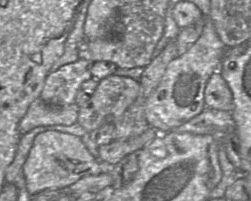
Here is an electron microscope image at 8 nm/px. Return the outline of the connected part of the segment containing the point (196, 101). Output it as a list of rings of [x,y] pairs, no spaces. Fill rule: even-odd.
[[[206,19],[199,39],[186,53],[169,62],[158,86],[147,98],[145,118],[150,127],[158,133],[167,133],[203,111],[206,83],[222,62],[226,49],[213,23]]]

